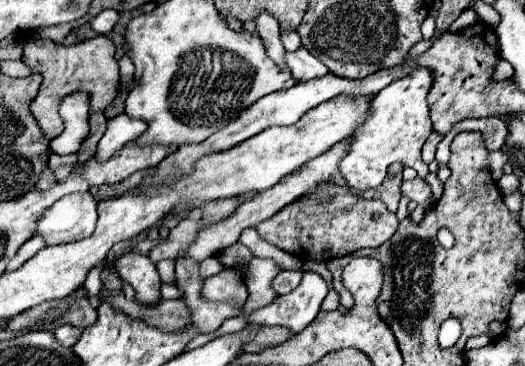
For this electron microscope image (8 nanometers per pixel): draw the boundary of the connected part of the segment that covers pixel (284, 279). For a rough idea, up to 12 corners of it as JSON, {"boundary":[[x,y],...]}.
{"boundary":[[281,271],[273,279],[277,295],[293,291],[303,273]]}

